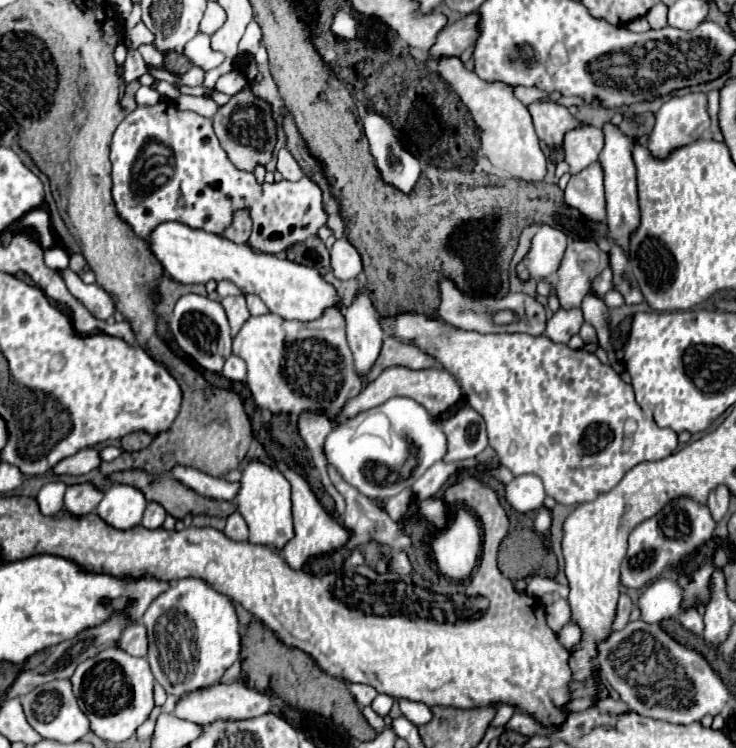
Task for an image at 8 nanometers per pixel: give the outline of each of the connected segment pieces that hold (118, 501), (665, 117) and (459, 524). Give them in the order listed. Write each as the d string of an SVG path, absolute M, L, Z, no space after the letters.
M112 484L112 488L104 492L96 512L106 524L118 530L128 530L140 524L144 510L146 498L140 490L134 490L126 484Z
M688 94L684 98L670 98L658 112L656 112L656 124L654 124L654 130L648 138L648 152L654 156L654 158L668 158L674 150L686 146L686 144L692 144L696 140L700 140L704 136L704 132L710 128L710 116L708 116L708 110L706 110L706 94Z
M458 510L454 522L432 542L434 560L440 574L464 580L470 576L480 554L480 528L466 510Z

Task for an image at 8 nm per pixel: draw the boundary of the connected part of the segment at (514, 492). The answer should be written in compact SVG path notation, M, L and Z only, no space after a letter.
M536 474L516 476L512 482L506 484L504 496L506 496L506 502L516 512L540 510L544 498L546 498L546 494L542 490L542 480Z

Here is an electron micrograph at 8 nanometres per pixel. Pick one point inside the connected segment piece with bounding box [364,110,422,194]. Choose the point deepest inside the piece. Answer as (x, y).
(396, 166)

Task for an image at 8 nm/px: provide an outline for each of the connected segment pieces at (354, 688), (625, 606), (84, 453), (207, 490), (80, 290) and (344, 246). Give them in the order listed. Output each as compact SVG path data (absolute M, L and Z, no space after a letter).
M350 684L350 692L360 706L372 704L372 700L376 698L376 688L370 684Z
M620 594L618 606L616 606L616 618L614 618L614 622L612 622L612 628L614 628L614 630L622 630L622 626L628 624L632 608L634 608L634 602L632 602L626 594Z
M84 448L78 454L58 462L58 466L54 466L54 472L56 474L82 476L82 474L88 474L90 470L98 468L100 462L102 462L102 458L100 458L100 450L98 448Z
M172 466L170 474L176 480L180 480L184 486L192 488L196 494L208 496L208 498L232 500L234 490L238 490L238 482L232 484L232 482L226 482L224 478L214 478L196 468L188 468L188 466Z
M70 268L62 270L64 282L68 286L68 290L72 292L72 296L76 296L80 302L84 302L84 306L90 310L90 314L98 320L108 320L114 314L114 302L112 298L106 294L106 290L102 290L98 284L84 284L80 280L80 276L76 272L72 272Z
M346 238L336 240L336 244L330 250L330 256L332 256L332 272L336 278L350 280L362 272L362 258Z

